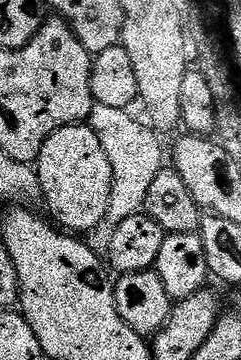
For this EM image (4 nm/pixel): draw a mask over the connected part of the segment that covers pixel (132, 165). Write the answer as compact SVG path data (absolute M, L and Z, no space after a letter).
M96 104L91 111L90 126L97 134L97 138L101 138L101 146L105 146L105 154L109 154L113 166L113 190L107 219L93 233L94 239L99 239L99 242L106 241L111 234L111 229L125 222L125 218L137 216L143 212L143 203L145 194L149 191L149 185L165 167L163 148L159 145L160 137L142 119L134 120L131 114L126 108L113 110L113 106L100 104Z

